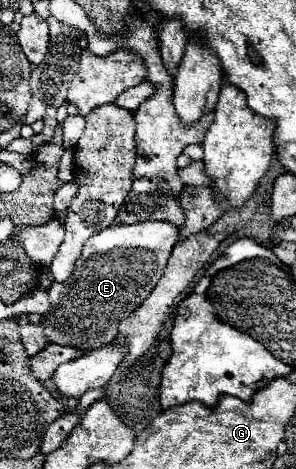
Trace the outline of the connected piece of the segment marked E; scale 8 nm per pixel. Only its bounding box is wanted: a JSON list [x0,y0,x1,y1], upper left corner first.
[43,221,177,351]

